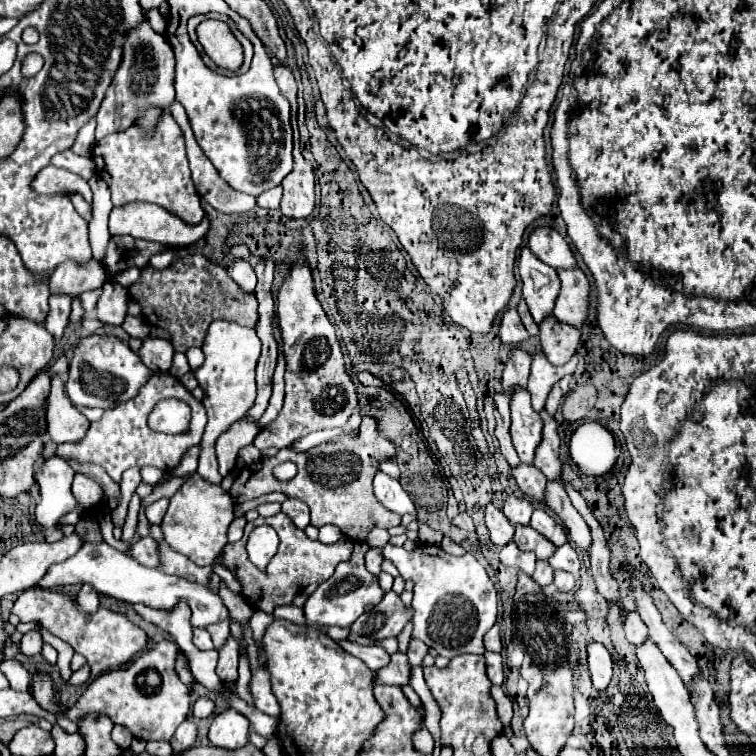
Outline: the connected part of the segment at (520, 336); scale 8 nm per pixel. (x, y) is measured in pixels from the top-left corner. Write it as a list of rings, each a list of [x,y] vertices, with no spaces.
[[[507,309],[501,317],[501,327],[499,327],[499,337],[503,343],[509,343],[509,345],[519,345],[521,341],[525,341],[529,337],[527,329],[523,327],[521,319],[519,319],[519,313],[517,309]]]

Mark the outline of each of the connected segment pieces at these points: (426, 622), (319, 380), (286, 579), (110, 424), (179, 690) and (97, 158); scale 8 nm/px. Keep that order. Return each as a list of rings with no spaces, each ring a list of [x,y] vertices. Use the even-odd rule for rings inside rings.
[[[387,543],[381,549],[403,579],[415,583],[413,595],[413,637],[433,647],[441,657],[455,657],[461,653],[483,653],[483,635],[497,621],[497,591],[485,567],[471,555],[447,555],[439,545],[419,545],[415,551],[405,551]]]
[[[303,257],[299,259],[299,265],[291,269],[291,275],[285,279],[285,283],[279,287],[277,319],[283,333],[283,351],[287,363],[285,405],[279,417],[255,437],[253,445],[259,451],[269,447],[289,447],[295,439],[305,437],[317,429],[343,427],[357,405],[355,385],[345,373],[343,353],[339,349],[335,329],[315,297],[313,277]]]
[[[277,513],[273,517],[257,517],[255,521],[247,523],[245,525],[245,535],[237,541],[237,543],[227,543],[223,547],[223,555],[225,555],[225,567],[231,569],[231,567],[237,567],[237,579],[239,583],[243,585],[243,595],[247,599],[249,605],[253,607],[259,607],[267,613],[273,613],[273,609],[277,605],[289,605],[291,599],[301,593],[307,585],[311,583],[323,583],[325,579],[329,579],[335,571],[335,567],[341,563],[341,561],[349,561],[351,553],[353,553],[353,541],[351,539],[339,539],[337,543],[331,543],[331,545],[325,545],[321,541],[311,541],[305,531],[297,529],[293,525],[293,521],[283,515],[283,513]],[[259,521],[265,521],[267,525],[271,525],[277,535],[279,535],[279,549],[277,553],[273,555],[273,559],[269,561],[267,569],[259,571],[247,557],[247,551],[245,551],[245,543],[247,543],[247,535],[251,533],[253,527],[259,525]]]
[[[155,373],[137,393],[137,397],[123,401],[121,405],[107,409],[103,413],[103,417],[97,423],[91,423],[91,427],[87,429],[85,437],[73,443],[59,443],[57,445],[57,457],[69,461],[77,461],[77,463],[93,463],[93,465],[101,465],[107,475],[119,483],[121,473],[129,467],[143,467],[143,465],[153,465],[159,467],[161,471],[169,471],[175,469],[181,461],[181,455],[197,445],[201,441],[203,435],[203,427],[205,427],[205,409],[203,403],[197,401],[181,383],[179,379],[171,377],[169,373]],[[167,397],[175,397],[185,401],[191,407],[191,423],[189,429],[185,433],[177,433],[177,435],[167,435],[167,433],[157,433],[151,431],[147,427],[147,415],[153,409],[153,405],[161,399]]]
[[[165,639],[157,643],[153,649],[141,653],[129,667],[99,675],[79,697],[77,705],[65,709],[63,715],[73,723],[79,723],[79,719],[83,719],[89,713],[107,715],[115,725],[127,727],[133,733],[133,737],[145,741],[163,741],[163,739],[169,741],[177,725],[187,719],[187,713],[191,709],[189,689],[175,673],[177,653],[179,649],[173,641]]]
[[[169,111],[162,113],[151,132],[139,125],[131,125],[125,131],[103,137],[103,141],[97,141],[93,147],[93,161],[97,165],[97,175],[107,181],[111,189],[113,205],[125,205],[129,201],[149,201],[173,211],[189,223],[203,219],[199,195],[195,193],[185,157],[183,133]]]

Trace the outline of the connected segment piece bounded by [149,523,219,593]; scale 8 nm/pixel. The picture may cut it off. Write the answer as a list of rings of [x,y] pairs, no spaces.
[[[149,523],[149,537],[155,537],[155,541],[159,543],[159,555],[161,555],[161,571],[167,575],[179,575],[191,583],[201,583],[205,587],[209,587],[213,593],[219,591],[219,587],[211,585],[211,575],[213,575],[213,567],[197,567],[193,565],[185,555],[173,551],[167,541],[163,539],[163,531],[161,525],[153,525]]]

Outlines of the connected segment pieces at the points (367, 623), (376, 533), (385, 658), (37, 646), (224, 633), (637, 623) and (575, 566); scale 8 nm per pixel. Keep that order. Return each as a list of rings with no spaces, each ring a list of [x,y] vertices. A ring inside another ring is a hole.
[[[389,591],[383,595],[381,603],[375,605],[373,611],[363,613],[363,617],[359,617],[359,621],[351,625],[351,633],[369,637],[371,641],[397,637],[409,619],[411,619],[411,611],[405,609],[399,595]]]
[[[373,529],[367,537],[367,543],[371,547],[383,547],[387,541],[389,541],[389,533],[385,529]]]
[[[339,641],[339,645],[345,651],[349,651],[351,655],[359,657],[361,661],[365,661],[373,671],[389,665],[389,661],[391,661],[391,655],[387,651],[383,651],[379,645],[367,645],[367,647],[363,647],[363,645],[357,645],[357,643],[351,643],[351,641]]]
[[[33,629],[33,631],[29,631],[29,633],[23,635],[19,647],[21,647],[21,651],[23,651],[25,655],[35,655],[35,653],[41,651],[41,645],[43,645],[41,633],[39,633],[39,629]]]
[[[221,621],[221,623],[209,625],[207,631],[209,631],[211,637],[213,637],[213,645],[215,645],[215,649],[221,649],[221,647],[227,643],[229,635],[231,635],[231,633],[229,633],[229,621]]]
[[[627,611],[623,617],[621,617],[621,623],[623,623],[623,629],[625,629],[625,637],[627,641],[631,641],[633,645],[639,645],[649,633],[647,633],[647,627],[643,625],[643,621],[639,619],[639,613],[637,611]]]
[[[565,543],[565,545],[557,547],[557,551],[549,557],[549,565],[553,569],[563,569],[563,571],[569,571],[569,573],[577,575],[579,567],[581,567],[581,561],[579,561],[579,555],[573,549],[573,545]]]

